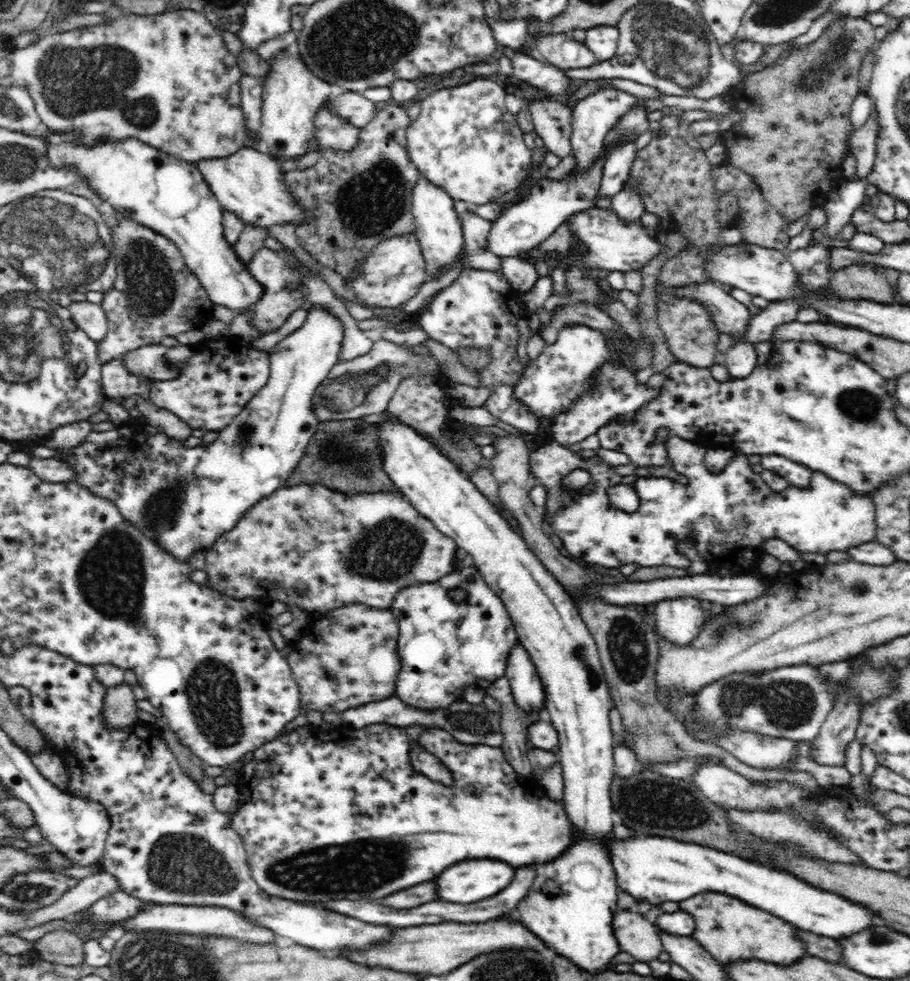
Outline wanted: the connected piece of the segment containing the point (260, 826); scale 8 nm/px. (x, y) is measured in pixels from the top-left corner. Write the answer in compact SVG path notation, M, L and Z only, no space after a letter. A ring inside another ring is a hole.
M386 723L372 724L361 729L346 730L346 738L340 732L322 730L312 724L302 725L288 734L278 735L275 740L253 752L252 759L246 763L238 774L235 786L239 792L240 806L231 814L231 825L243 840L247 854L247 863L257 885L269 896L280 897L297 903L318 904L334 900L370 900L376 901L382 897L404 890L408 886L432 880L444 868L474 858L494 858L502 860L510 866L542 865L557 859L575 841L575 832L571 827L568 815L564 811L564 803L554 801L546 795L544 788L534 778L520 777L514 767L506 760L504 750L500 747L482 744L461 744L455 740L446 729L428 727L416 742L410 740L406 728ZM414 746L422 746L426 751L434 753L446 768L452 773L454 782L444 786L434 782L412 768L409 752Z

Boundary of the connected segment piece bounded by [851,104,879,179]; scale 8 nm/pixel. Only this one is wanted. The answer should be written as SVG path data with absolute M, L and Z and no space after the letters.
M875 105L864 126L856 128L851 137L851 152L856 159L855 178L863 179L872 170L876 158L876 139L878 138L878 115Z

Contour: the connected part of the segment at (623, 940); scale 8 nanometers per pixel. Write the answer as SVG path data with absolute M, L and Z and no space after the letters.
M630 910L614 912L614 936L621 951L630 954L638 962L650 962L658 959L663 952L662 939L652 919Z

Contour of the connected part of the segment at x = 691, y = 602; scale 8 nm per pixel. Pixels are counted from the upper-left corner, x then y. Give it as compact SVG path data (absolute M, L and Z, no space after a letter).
M694 597L664 599L653 609L655 631L666 641L688 645L700 632L706 612Z

